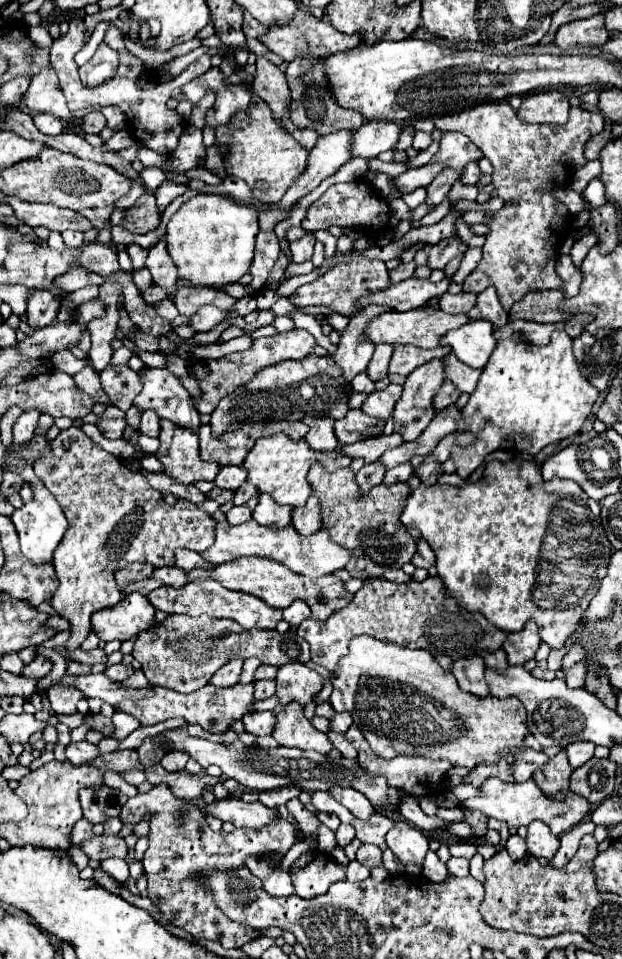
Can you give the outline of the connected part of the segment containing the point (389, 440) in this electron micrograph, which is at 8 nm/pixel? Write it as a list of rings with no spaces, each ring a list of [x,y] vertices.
[[[392,433],[392,435],[380,435],[380,437],[370,437],[370,439],[364,439],[364,441],[358,441],[358,443],[352,443],[352,445],[342,445],[340,447],[340,453],[342,455],[348,455],[352,459],[360,457],[364,459],[364,463],[374,463],[384,451],[388,449],[394,449],[402,445],[402,437],[398,433]]]

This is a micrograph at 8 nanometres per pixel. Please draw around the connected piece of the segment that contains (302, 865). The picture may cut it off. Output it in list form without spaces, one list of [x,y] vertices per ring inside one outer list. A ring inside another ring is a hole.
[[[312,849],[292,865],[290,875],[296,895],[312,899],[324,895],[332,883],[344,881],[346,869],[338,865],[330,855]]]

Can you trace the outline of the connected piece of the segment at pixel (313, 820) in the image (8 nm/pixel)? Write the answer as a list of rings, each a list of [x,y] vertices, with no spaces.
[[[290,799],[288,805],[290,805],[290,811],[292,811],[294,819],[296,819],[296,821],[300,823],[300,827],[302,827],[304,837],[308,837],[308,835],[316,835],[318,825],[320,825],[318,817],[316,817],[312,811],[308,811],[308,809],[300,803],[300,799]]]

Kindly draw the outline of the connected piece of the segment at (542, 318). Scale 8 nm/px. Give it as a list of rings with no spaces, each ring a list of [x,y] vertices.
[[[532,291],[526,293],[514,307],[510,309],[510,319],[526,319],[536,323],[556,323],[568,321],[570,315],[558,311],[558,303],[562,301],[560,291]]]

